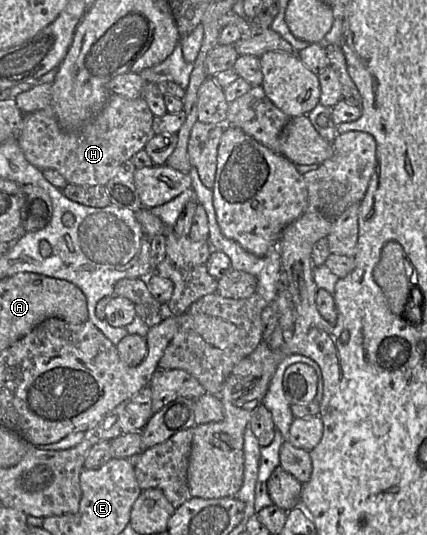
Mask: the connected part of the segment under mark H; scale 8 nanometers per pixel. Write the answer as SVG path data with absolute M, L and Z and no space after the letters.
M111 93L101 112L78 132L63 131L51 108L24 114L18 144L27 161L40 170L56 170L74 185L105 186L119 166L138 151L144 150L146 143L155 135L153 119L154 115L143 97L128 99Z

